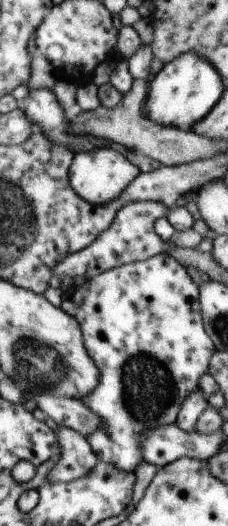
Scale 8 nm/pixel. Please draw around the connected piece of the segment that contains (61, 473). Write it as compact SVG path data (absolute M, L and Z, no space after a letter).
M60 426L58 438L62 447L62 458L51 474L55 482L81 480L97 467L99 458L83 434L67 426Z

